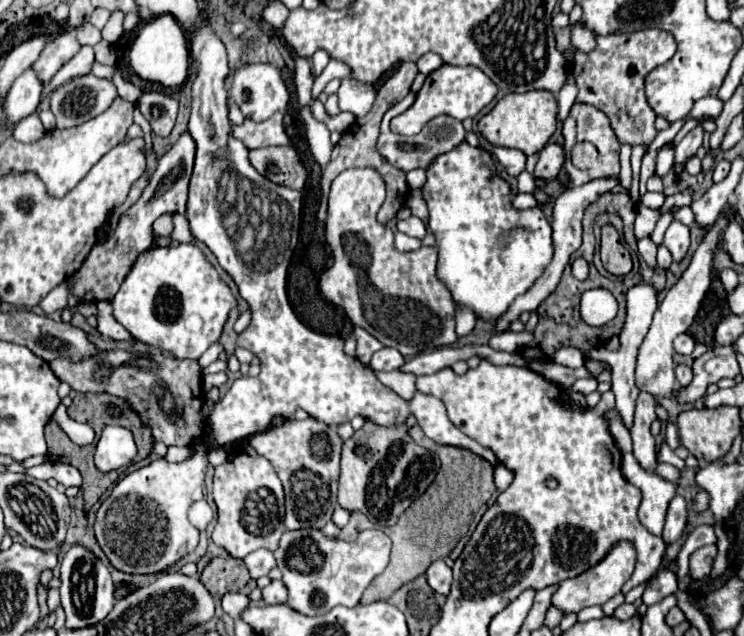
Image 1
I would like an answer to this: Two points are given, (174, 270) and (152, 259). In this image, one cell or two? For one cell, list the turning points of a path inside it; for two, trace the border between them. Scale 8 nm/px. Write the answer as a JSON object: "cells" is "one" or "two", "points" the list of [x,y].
{"cells":"one","points":[[162,271]]}

